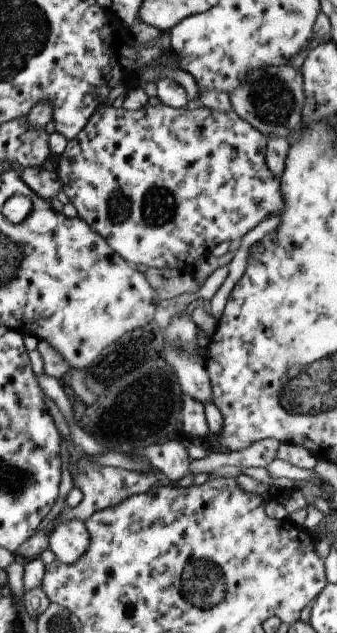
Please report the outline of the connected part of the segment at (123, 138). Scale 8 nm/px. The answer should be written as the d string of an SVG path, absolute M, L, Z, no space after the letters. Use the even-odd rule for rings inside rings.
M147 103L141 106L137 110L127 110L122 107L114 108L112 105L110 106L101 106L98 105L97 109L94 110L93 114L89 117L89 120L85 123L85 126L73 136L72 139L67 140L63 152L56 156L56 166L55 171L59 178L59 182L61 182L61 190L63 194L67 197L69 203L73 205L75 208L77 217L79 217L91 230L94 230L101 238L105 239L107 246L113 250L113 252L117 253L125 262L133 267L139 266L148 266L153 270L162 269L162 268L181 268L181 266L189 266L191 262L195 262L199 256L205 256L205 254L210 254L211 249L219 244L219 242L229 242L232 241L234 244L238 242L240 238L242 238L249 230L253 229L257 224L267 218L269 215L277 216L281 214L281 210L283 210L283 198L281 198L281 192L279 192L279 178L275 178L271 172L269 172L269 168L267 168L267 164L265 164L265 149L267 144L267 138L264 134L261 134L258 130L255 130L252 126L249 126L247 122L241 120L235 112L232 110L229 112L215 112L215 110L207 110L205 107L200 107L197 109L193 109L191 111L185 110L183 108L175 109L173 107L169 107L160 103L155 106L148 105Z

